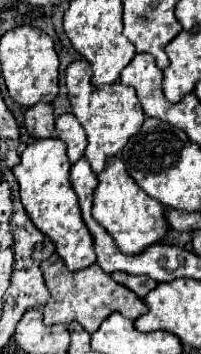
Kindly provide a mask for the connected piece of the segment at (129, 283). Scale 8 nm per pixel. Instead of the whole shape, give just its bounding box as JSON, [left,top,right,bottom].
[112,271,158,299]

